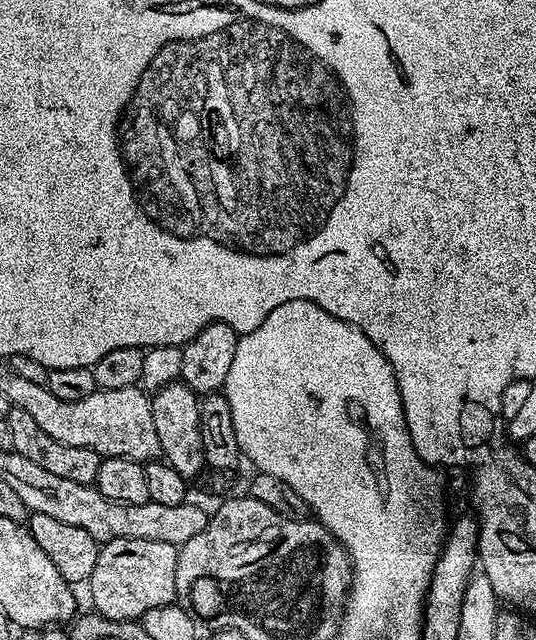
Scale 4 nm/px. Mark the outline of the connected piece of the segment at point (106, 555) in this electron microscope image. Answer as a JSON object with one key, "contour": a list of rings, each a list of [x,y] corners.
{"contour":[[[109,540],[99,547],[97,565],[89,579],[94,613],[114,622],[142,619],[149,608],[161,608],[176,601],[179,547],[161,540]]]}

